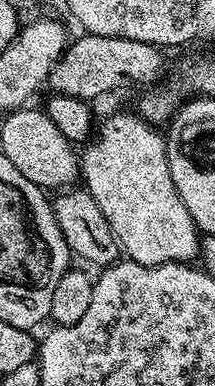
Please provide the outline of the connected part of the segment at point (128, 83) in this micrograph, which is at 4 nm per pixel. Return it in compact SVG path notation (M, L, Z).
M89 33L79 36L75 43L73 40L67 46L52 69L48 80L51 92L94 101L97 95L106 95L109 91L122 91L125 87L153 88L150 86L162 75L163 52L153 43Z

